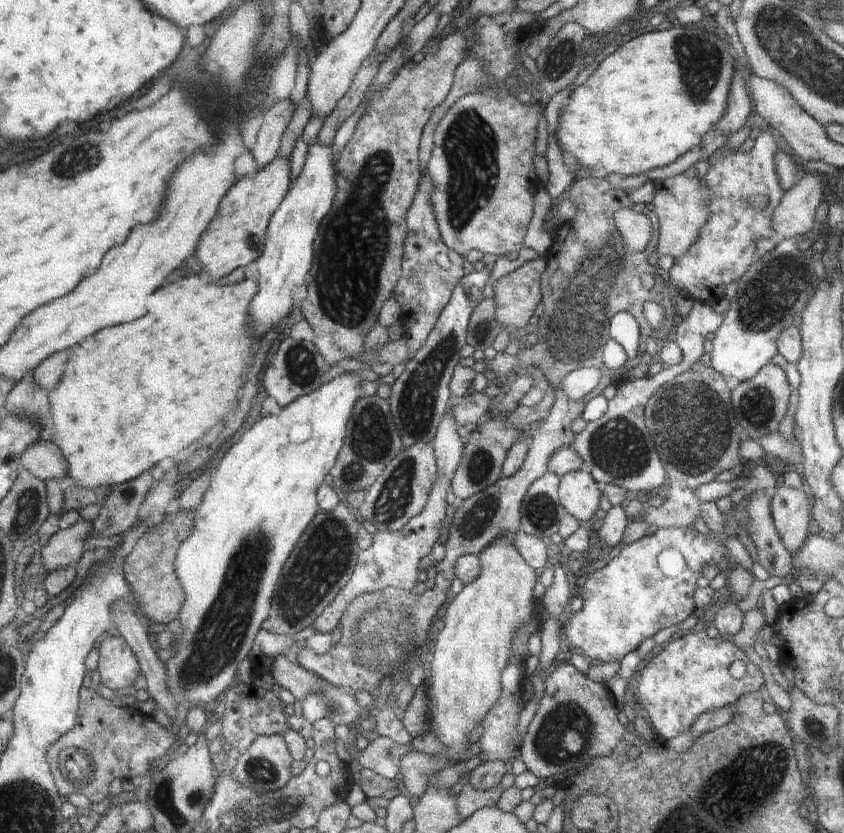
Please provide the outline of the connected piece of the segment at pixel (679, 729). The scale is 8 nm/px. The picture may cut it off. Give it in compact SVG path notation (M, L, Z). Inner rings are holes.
M704 630L676 638L674 642L667 642L664 648L656 650L654 658L650 660L650 664L642 670L641 674L637 677L638 700L650 717L651 726L663 742L690 731L700 714L716 710L726 704L734 704L742 696L758 691L765 684L763 673L749 660L741 648L720 636L712 633L706 634ZM736 660L746 665L746 674L741 679L735 679L730 674L730 665Z

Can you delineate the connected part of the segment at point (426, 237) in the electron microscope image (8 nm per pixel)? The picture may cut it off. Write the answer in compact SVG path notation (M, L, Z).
M427 172L419 182L418 194L407 212L407 240L404 240L404 255L399 283L392 296L402 310L399 325L403 327L402 340L406 342L408 356L413 357L425 344L440 312L448 304L454 288L464 278L464 258L442 241L438 223L431 205L431 194L435 186Z

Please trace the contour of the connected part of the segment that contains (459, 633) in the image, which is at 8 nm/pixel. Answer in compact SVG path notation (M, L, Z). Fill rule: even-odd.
M506 534L502 538L498 538L496 542L492 542L490 546L486 546L482 552L478 554L480 558L480 575L470 584L465 585L456 596L448 604L446 612L443 618L444 627L442 630L435 632L434 641L431 643L430 650L428 652L429 657L432 659L432 664L430 668L432 669L432 676L430 676L430 687L432 692L432 698L434 698L434 710L433 716L430 717L431 724L433 725L433 730L435 731L435 737L441 742L443 748L445 749L444 758L452 759L455 763L468 760L468 748L473 743L475 739L475 734L485 717L491 712L490 708L498 702L500 699L500 690L502 690L502 682L500 682L500 676L504 668L510 664L510 658L514 656L514 650L512 650L512 644L514 644L514 638L516 634L524 628L524 624L532 618L532 608L534 608L534 602L532 602L532 588L536 584L536 572L531 568L527 562L524 562L522 554L513 546L512 540L515 539L514 535Z

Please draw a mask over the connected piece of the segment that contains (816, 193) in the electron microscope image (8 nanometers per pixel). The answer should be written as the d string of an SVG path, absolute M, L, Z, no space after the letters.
M825 174L803 177L790 190L783 192L774 212L774 229L783 239L802 240L814 225L814 216L824 198Z

